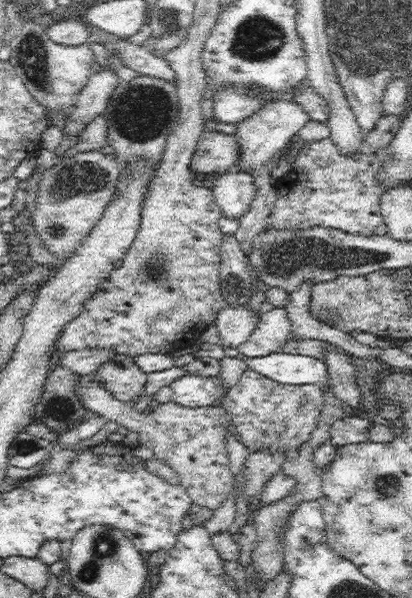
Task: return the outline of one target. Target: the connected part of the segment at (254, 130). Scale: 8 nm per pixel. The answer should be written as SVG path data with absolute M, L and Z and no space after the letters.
M279 98L265 103L255 114L237 123L238 127L233 135L237 137L241 154L234 169L253 174L255 169L262 167L270 158L284 150L308 120L309 115L303 107L291 99Z

